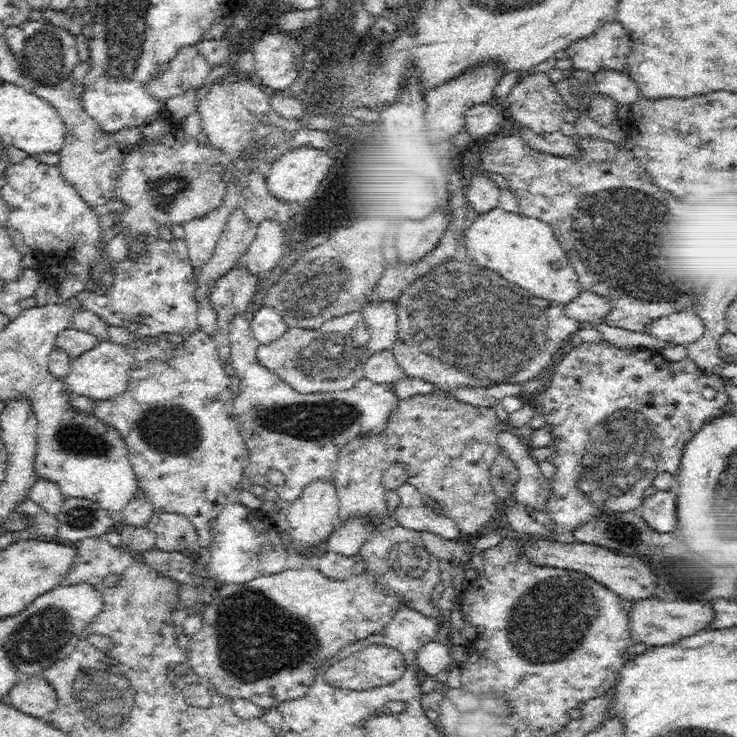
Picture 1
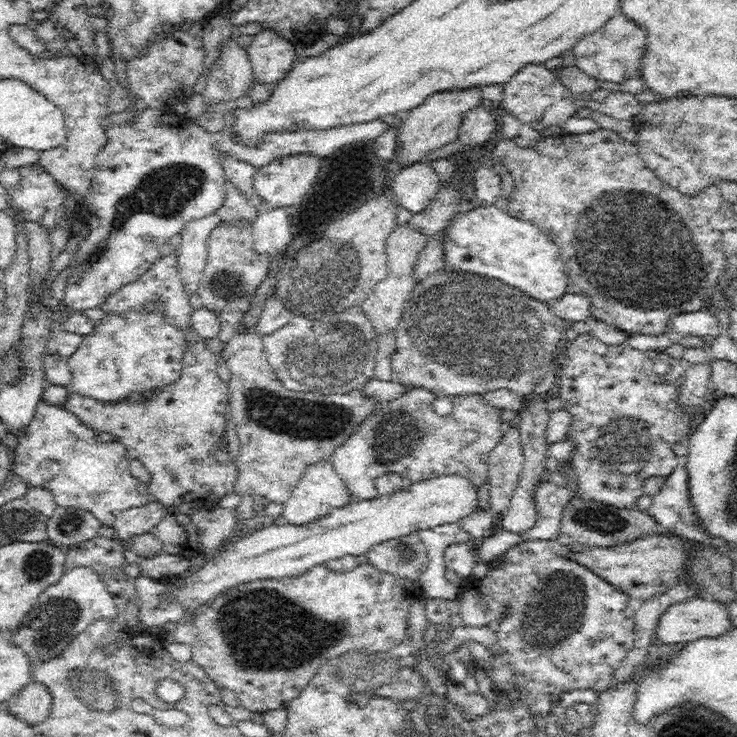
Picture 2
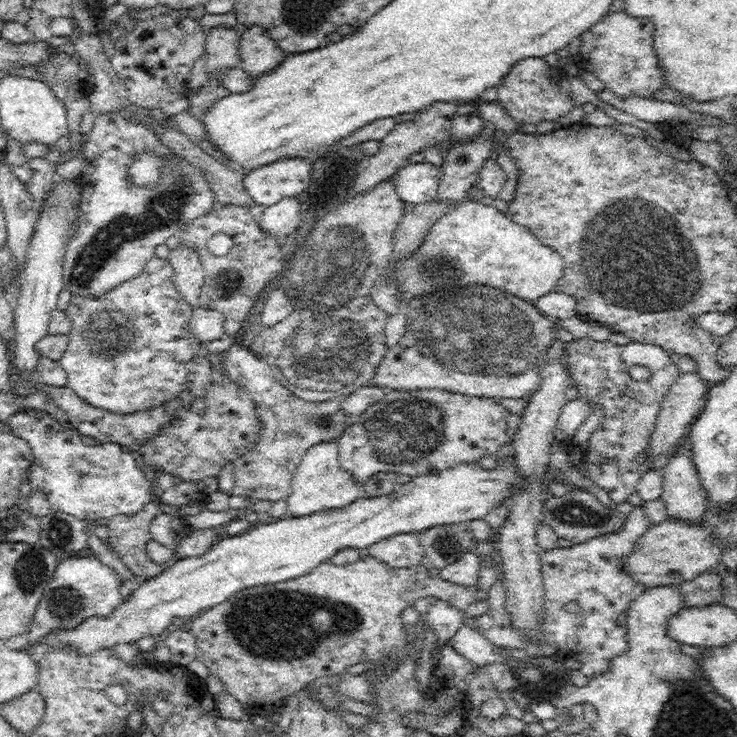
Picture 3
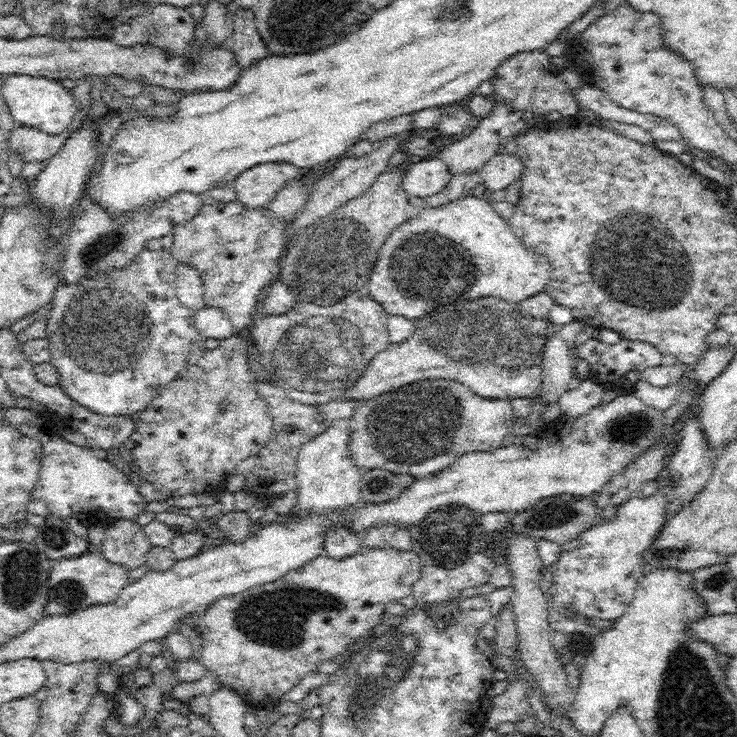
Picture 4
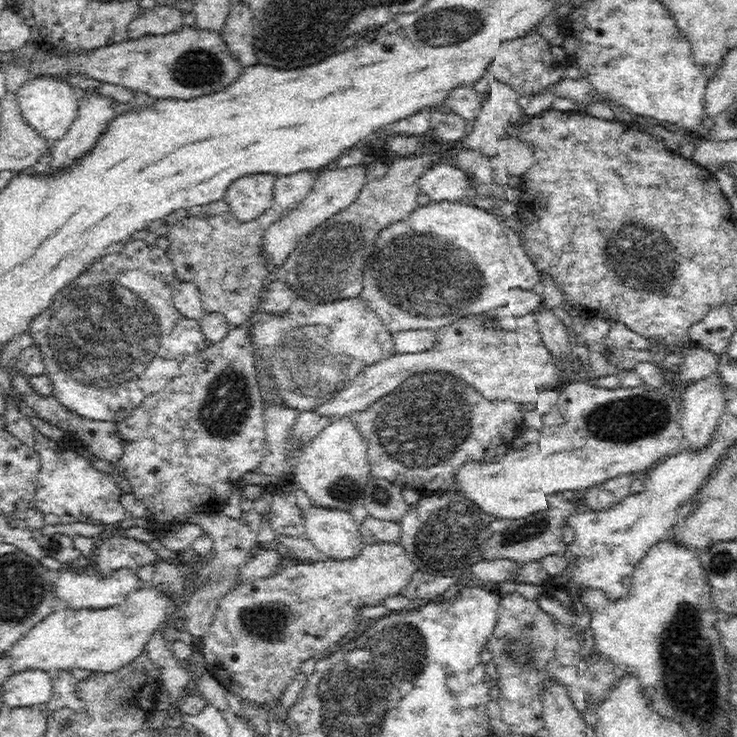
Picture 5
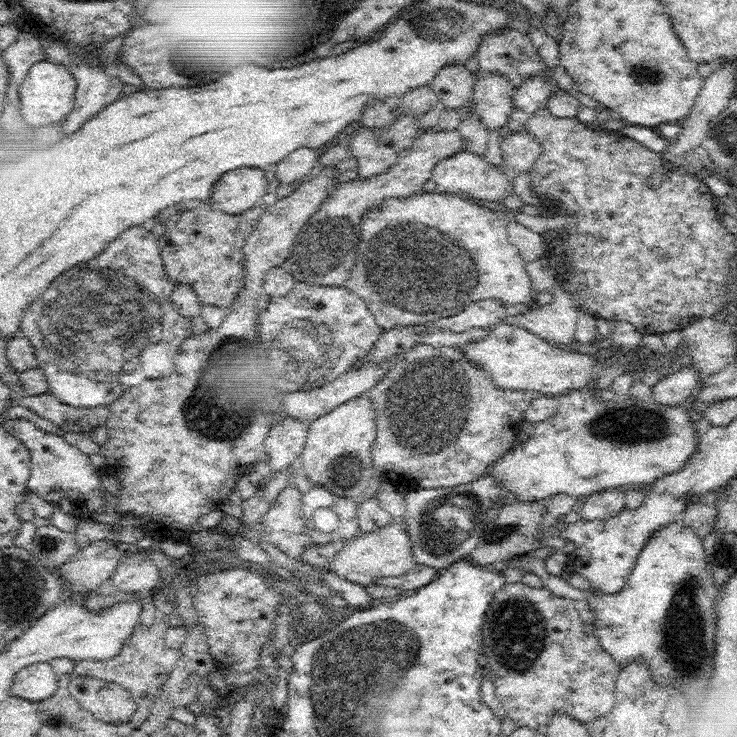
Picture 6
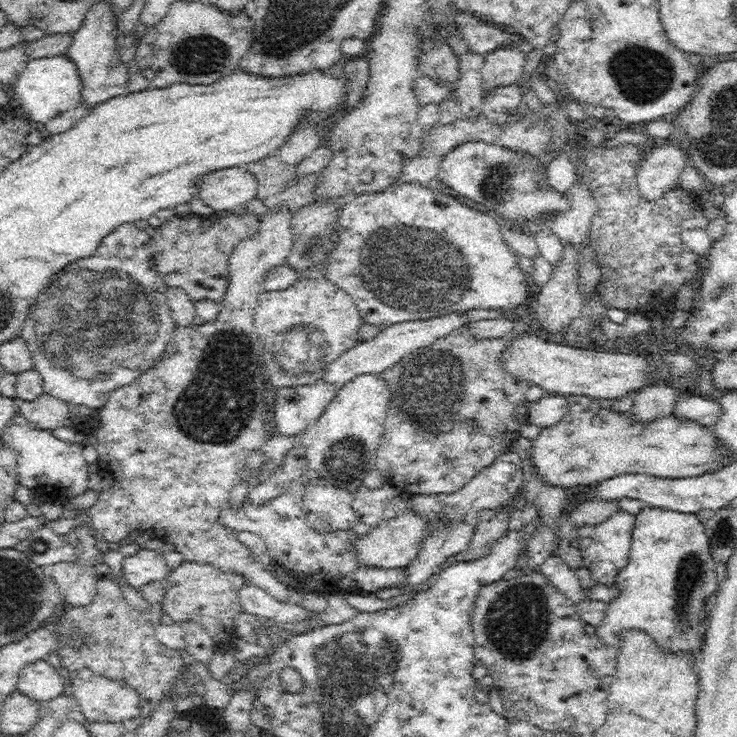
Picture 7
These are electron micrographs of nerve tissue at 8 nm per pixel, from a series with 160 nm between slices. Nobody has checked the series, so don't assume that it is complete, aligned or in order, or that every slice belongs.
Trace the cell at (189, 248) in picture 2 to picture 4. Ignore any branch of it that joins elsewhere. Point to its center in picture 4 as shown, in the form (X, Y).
(190, 291)

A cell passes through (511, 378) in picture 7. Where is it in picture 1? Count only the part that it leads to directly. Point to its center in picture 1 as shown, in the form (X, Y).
(448, 447)

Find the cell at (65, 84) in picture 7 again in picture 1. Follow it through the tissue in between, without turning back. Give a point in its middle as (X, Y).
(23, 120)

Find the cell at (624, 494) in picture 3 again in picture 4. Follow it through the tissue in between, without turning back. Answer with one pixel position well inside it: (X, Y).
(620, 364)

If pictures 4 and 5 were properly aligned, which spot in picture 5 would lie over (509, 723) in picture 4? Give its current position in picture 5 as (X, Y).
(510, 730)

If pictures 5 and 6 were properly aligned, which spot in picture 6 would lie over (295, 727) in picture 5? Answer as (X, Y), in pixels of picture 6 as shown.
(294, 720)

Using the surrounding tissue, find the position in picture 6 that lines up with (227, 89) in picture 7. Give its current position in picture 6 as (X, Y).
(227, 89)

